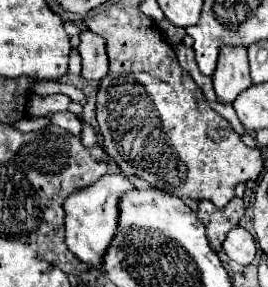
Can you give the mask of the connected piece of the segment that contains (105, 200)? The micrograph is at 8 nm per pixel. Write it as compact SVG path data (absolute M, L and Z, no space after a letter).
M105 174L97 182L87 188L75 190L63 202L65 210L65 240L69 250L83 262L101 266L101 256L105 254L115 228L117 228L117 202L119 194L125 190L133 190L135 186L121 174Z

